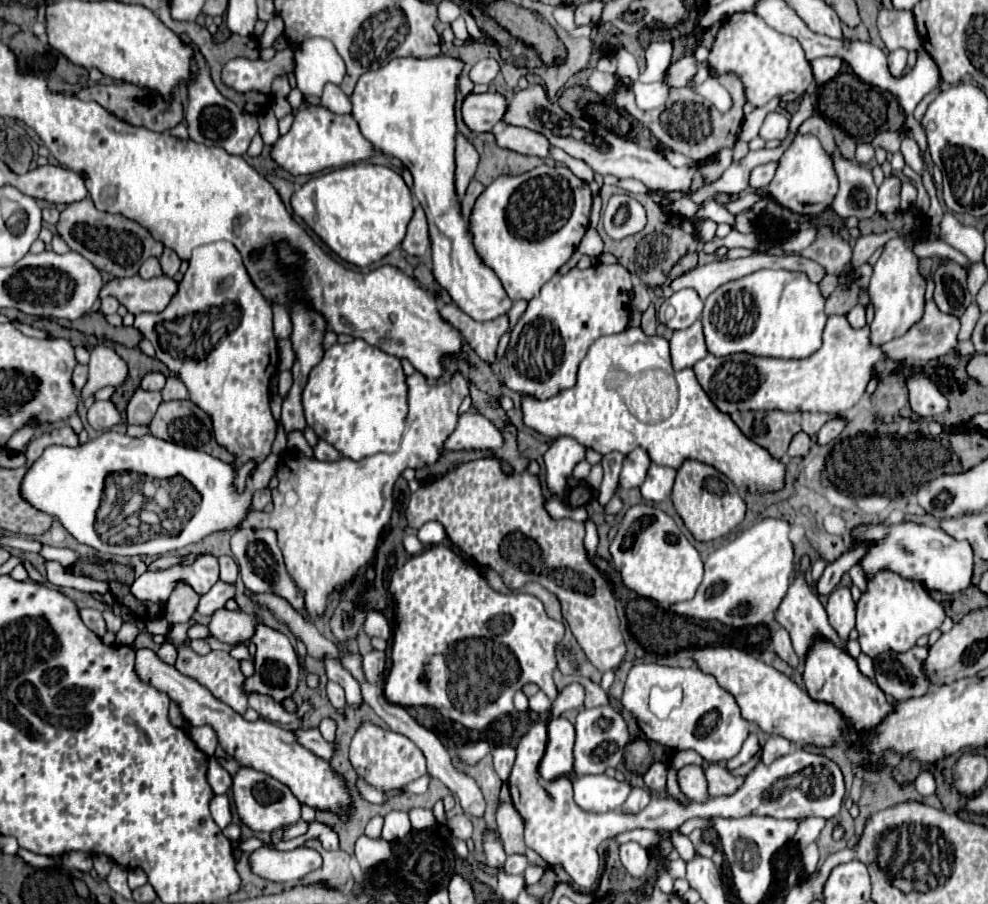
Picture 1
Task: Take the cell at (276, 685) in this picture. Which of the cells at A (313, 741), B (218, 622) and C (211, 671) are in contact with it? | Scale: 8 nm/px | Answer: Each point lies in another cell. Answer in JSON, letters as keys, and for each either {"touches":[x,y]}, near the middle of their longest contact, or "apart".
{"A":"apart","B":{"touches":[254,630]},"C":{"touches":[243,687]}}

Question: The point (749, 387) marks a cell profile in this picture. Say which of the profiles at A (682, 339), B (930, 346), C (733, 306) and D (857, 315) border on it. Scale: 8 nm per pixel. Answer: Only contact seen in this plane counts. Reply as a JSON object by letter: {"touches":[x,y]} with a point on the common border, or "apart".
{"A":{"touches":[700,359]},"B":{"touches":[888,357]},"C":{"touches":[776,357]},"D":{"touches":[854,327]}}

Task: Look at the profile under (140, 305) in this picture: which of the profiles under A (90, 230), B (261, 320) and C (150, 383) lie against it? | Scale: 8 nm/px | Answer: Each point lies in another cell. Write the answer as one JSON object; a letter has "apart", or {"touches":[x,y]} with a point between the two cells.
{"A":{"touches":[125,277]},"B":{"touches":[164,308]},"C":"apart"}

